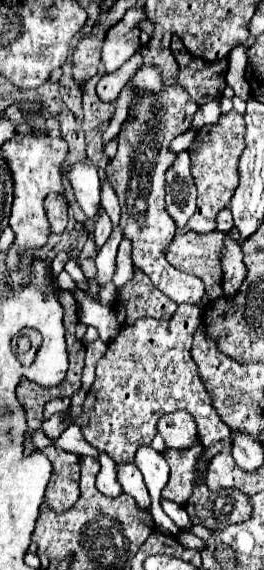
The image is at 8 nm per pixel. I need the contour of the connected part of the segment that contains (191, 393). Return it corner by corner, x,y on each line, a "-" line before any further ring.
179,304
169,320
141,318
121,328
97,364
97,378
77,420
89,444
105,450
115,462
133,462
137,448
151,444
151,438
157,434
155,424
161,416
187,410
197,422
197,434
205,448
221,442
225,452
231,450
231,430
217,416
211,396
199,380
197,364
191,358
191,344
199,324
201,306

